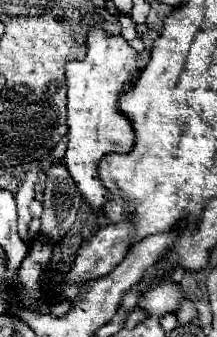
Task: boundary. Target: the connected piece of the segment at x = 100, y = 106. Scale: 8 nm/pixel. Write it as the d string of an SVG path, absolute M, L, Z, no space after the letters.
M100 25L92 27L86 35L88 53L82 61L66 63L66 89L68 89L68 147L64 165L72 175L76 187L98 215L108 201L108 191L96 177L100 157L112 151L128 151L134 141L130 121L120 115L116 101L120 93L130 87L138 77L140 55L128 45L122 35L110 35Z

